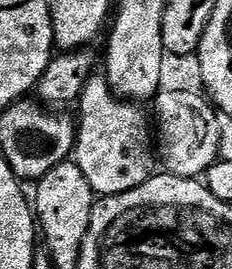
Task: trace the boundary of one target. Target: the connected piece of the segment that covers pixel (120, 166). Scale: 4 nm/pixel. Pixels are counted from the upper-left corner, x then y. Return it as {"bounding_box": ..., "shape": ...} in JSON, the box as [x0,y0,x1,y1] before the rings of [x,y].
{"bounding_box":[73,75,153,197],"shape":[[[95,75],[90,78],[87,86],[83,88],[83,94],[77,102],[77,128],[75,131],[75,147],[73,160],[77,167],[81,167],[81,175],[89,179],[89,187],[97,195],[112,197],[118,193],[129,191],[133,187],[141,187],[152,175],[151,169],[151,141],[153,145],[153,129],[143,118],[143,113],[138,104],[125,101],[116,97],[111,88],[107,86],[107,78],[103,75]]]}

